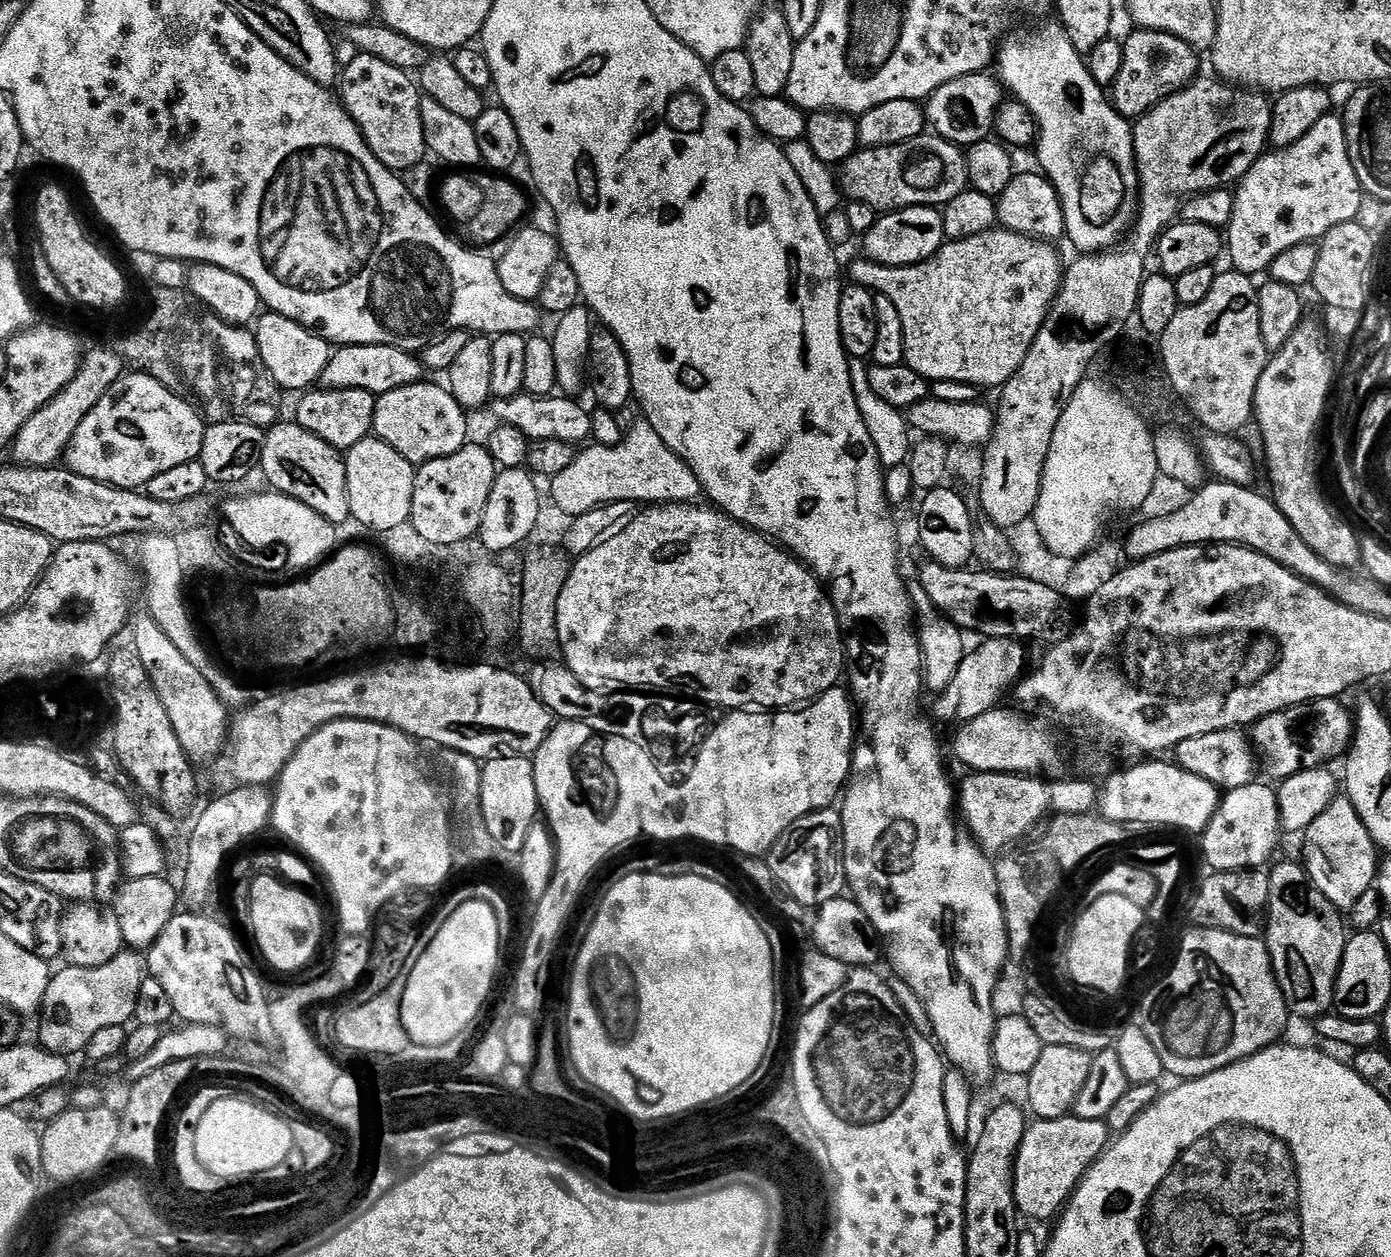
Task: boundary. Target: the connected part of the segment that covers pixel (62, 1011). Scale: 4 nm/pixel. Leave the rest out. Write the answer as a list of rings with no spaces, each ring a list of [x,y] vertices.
[[[136,950],[120,952],[106,966],[90,966],[89,968],[73,968],[64,966],[60,973],[53,975],[46,986],[44,1002],[38,1009],[40,1016],[40,1040],[39,1047],[45,1048],[65,1058],[72,1058],[75,1052],[83,1053],[88,1047],[90,1038],[102,1030],[102,1026],[127,1025],[136,1015],[136,1003],[138,1002],[138,990],[142,986],[146,975],[146,964],[141,953]]]

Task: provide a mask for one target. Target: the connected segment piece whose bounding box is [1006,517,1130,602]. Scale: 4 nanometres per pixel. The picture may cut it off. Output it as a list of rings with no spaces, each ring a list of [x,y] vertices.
[[[1033,517],[1024,522],[1018,522],[1017,526],[1008,528],[1006,533],[1017,557],[1019,569],[1022,568],[1021,573],[1038,584],[1045,584],[1048,588],[1056,590],[1067,601],[1088,601],[1102,585],[1114,578],[1127,565],[1130,558],[1121,541],[1118,543],[1104,540],[1081,557],[1068,559],[1060,553],[1050,551],[1045,546]]]

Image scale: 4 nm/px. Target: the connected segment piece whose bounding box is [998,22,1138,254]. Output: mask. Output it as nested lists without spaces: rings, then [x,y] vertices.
[[[1053,22],[1053,24],[1040,24],[1037,28],[1020,28],[1017,32],[1012,32],[1007,36],[1008,33],[1003,37],[1002,43],[998,48],[998,64],[1000,60],[998,79],[1001,85],[1015,99],[1028,108],[1030,114],[1036,120],[1038,139],[1034,145],[1034,152],[1040,155],[1041,166],[1039,165],[1039,167],[1041,169],[1048,168],[1044,169],[1046,170],[1047,178],[1054,185],[1056,193],[1060,196],[1060,205],[1064,211],[1066,240],[1069,240],[1077,248],[1075,251],[1080,254],[1091,254],[1109,249],[1117,243],[1116,238],[1123,232],[1124,227],[1126,227],[1125,230],[1129,227],[1129,224],[1133,221],[1138,211],[1138,177],[1136,174],[1136,155],[1134,154],[1134,146],[1132,145],[1133,125],[1112,107],[1105,89],[1091,76],[1091,71],[1088,69],[1085,57],[1074,46],[1074,42],[1070,42],[1063,24]]]

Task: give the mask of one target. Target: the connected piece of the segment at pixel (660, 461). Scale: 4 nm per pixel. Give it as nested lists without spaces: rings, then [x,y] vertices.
[[[643,418],[637,420],[637,424],[632,429],[630,427],[627,429],[624,441],[618,447],[610,448],[593,443],[592,448],[585,447],[577,451],[574,462],[570,462],[570,466],[566,466],[562,474],[552,477],[554,499],[558,505],[562,506],[566,514],[577,517],[614,502],[659,506],[662,504],[692,504],[699,501],[696,499],[701,499],[702,489],[698,478],[692,473],[690,466],[684,463],[684,458],[674,454],[674,450],[670,450],[670,446],[666,446],[666,442],[658,438],[654,426],[650,426],[647,420]]]

